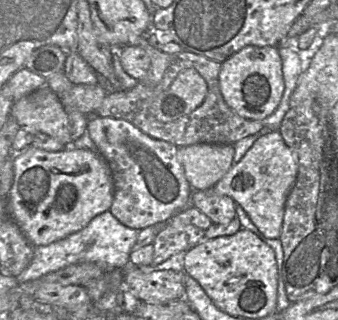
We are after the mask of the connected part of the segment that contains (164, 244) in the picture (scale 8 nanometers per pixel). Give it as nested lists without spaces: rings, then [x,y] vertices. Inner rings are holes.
[[[167,224],[153,242],[153,262],[158,266],[170,257],[185,253],[205,239],[205,230],[192,224]]]

